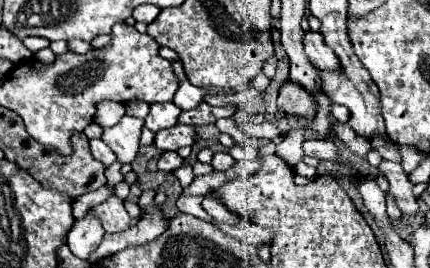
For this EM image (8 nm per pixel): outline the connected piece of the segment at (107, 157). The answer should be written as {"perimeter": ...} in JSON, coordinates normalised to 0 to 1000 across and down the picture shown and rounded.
{"perimeter":[[[233,515],[209,522],[209,567],[214,567],[214,582],[219,582],[223,597],[233,597],[242,619],[256,619],[256,612],[270,604],[270,582],[260,575],[260,560],[256,560]]]}

